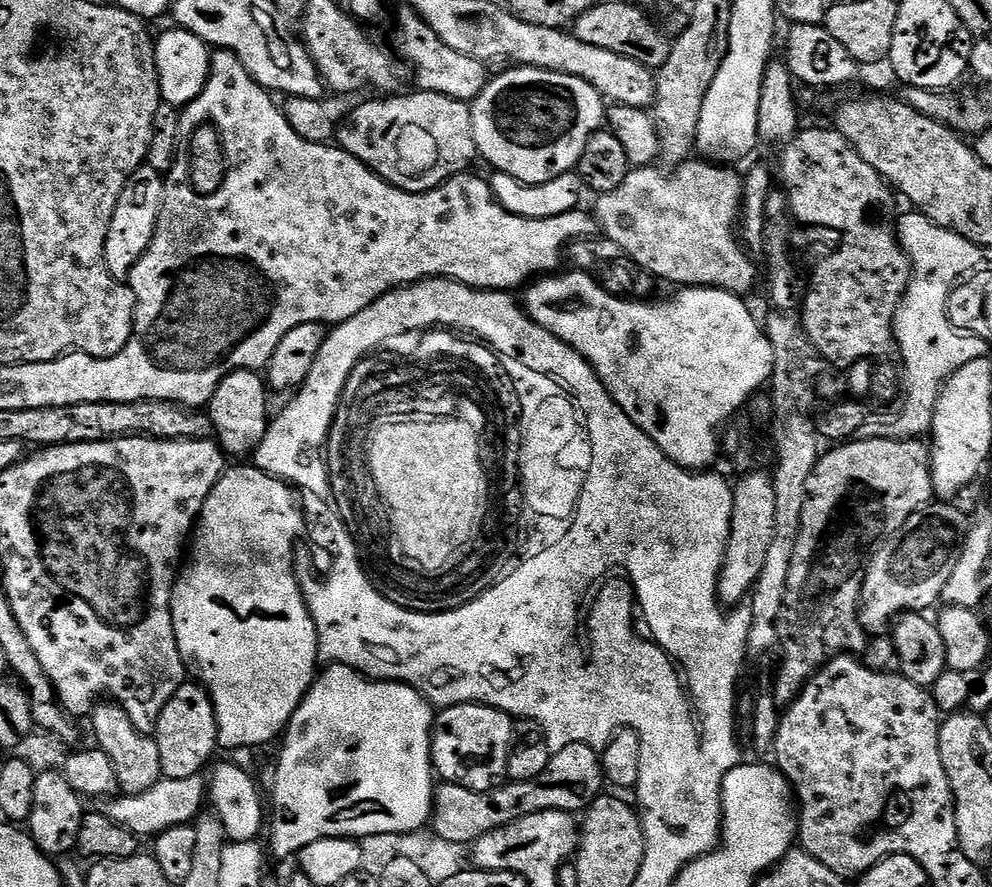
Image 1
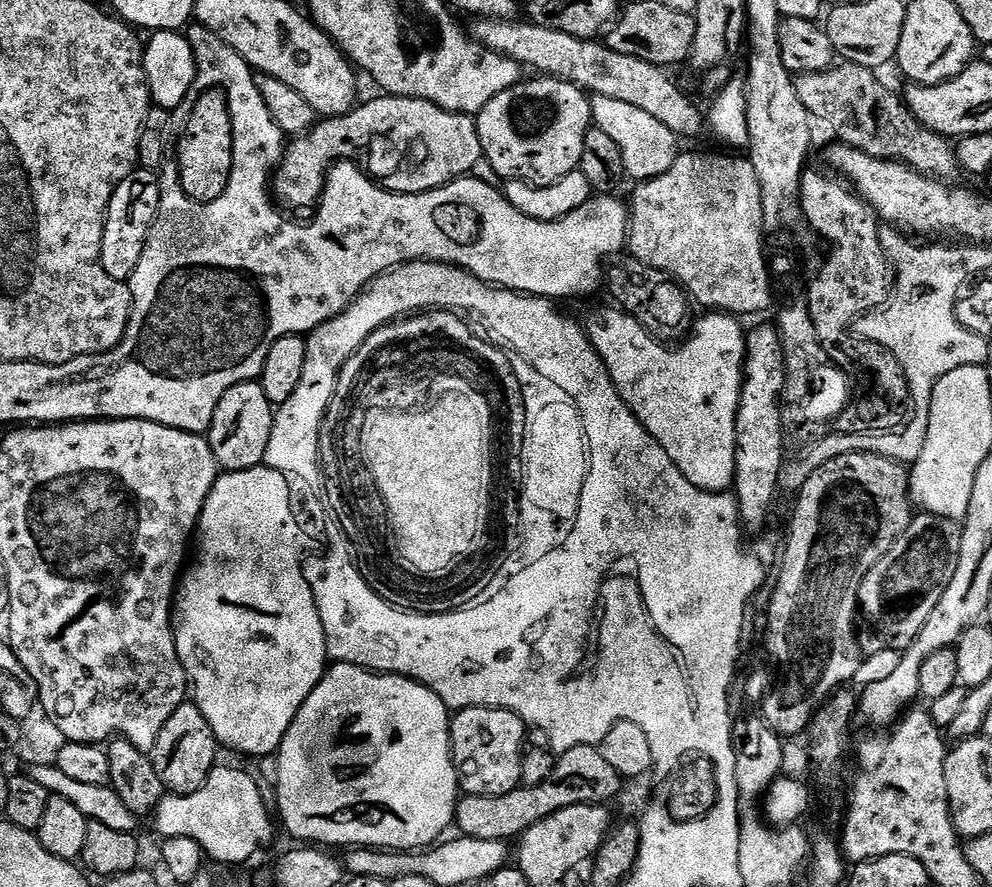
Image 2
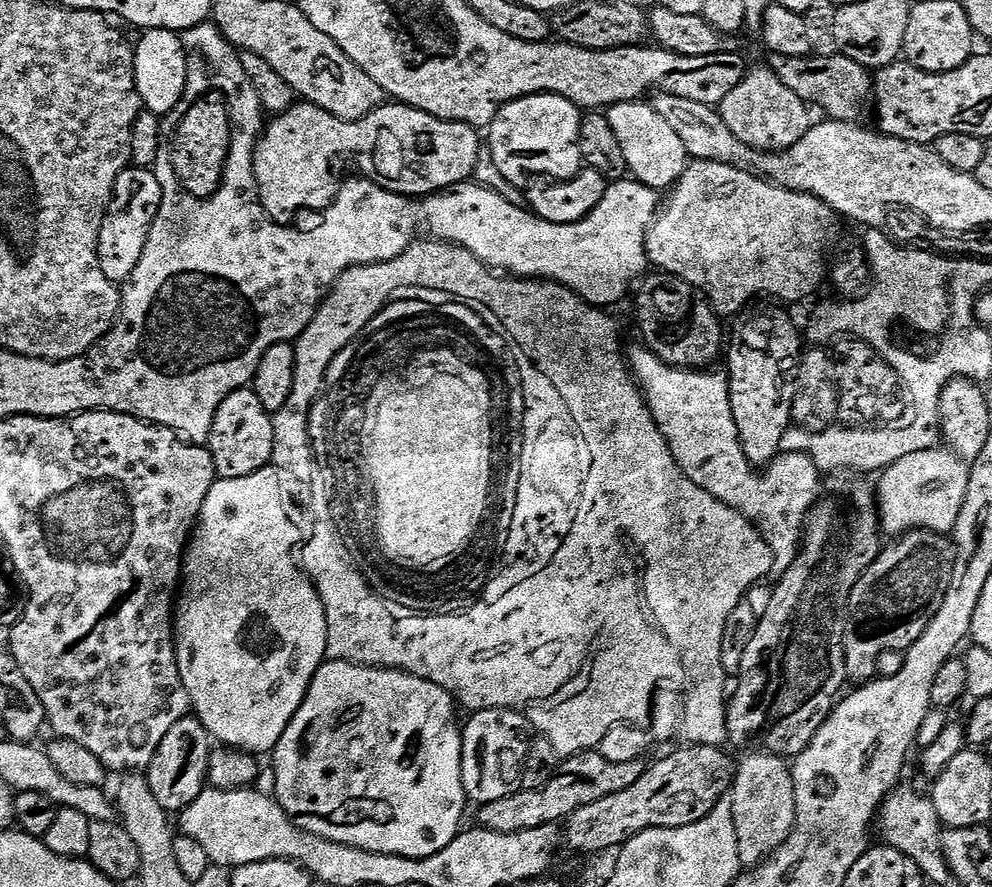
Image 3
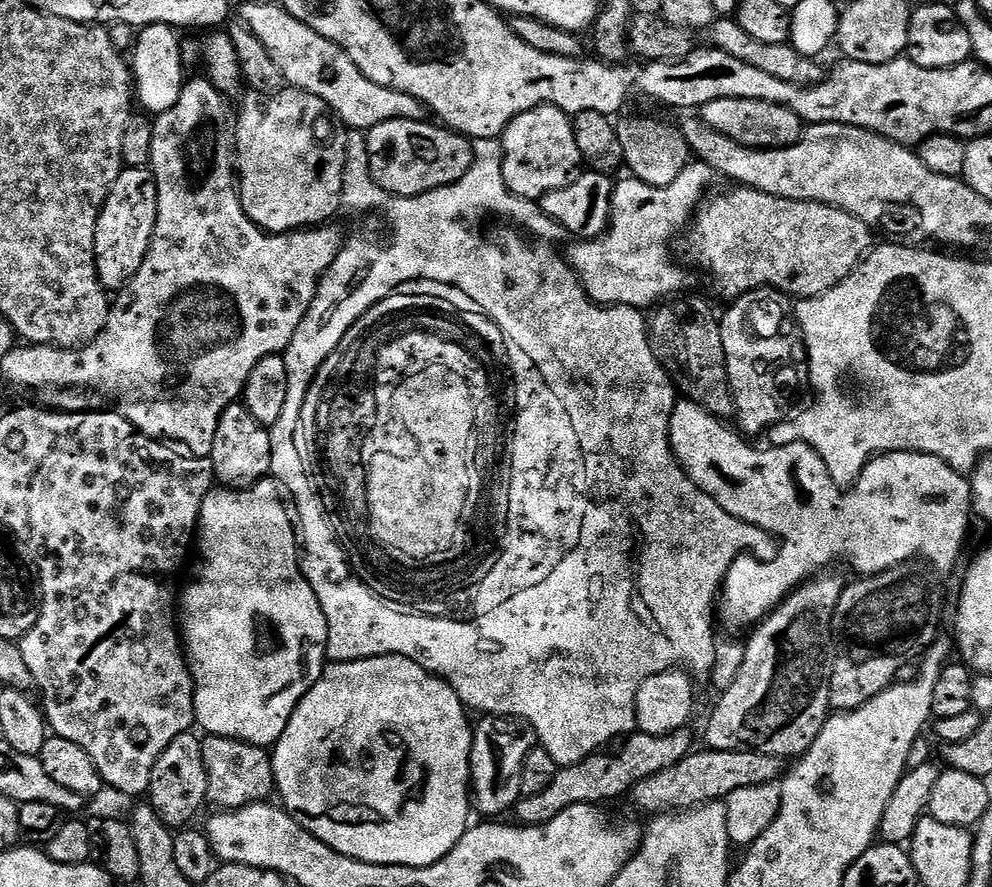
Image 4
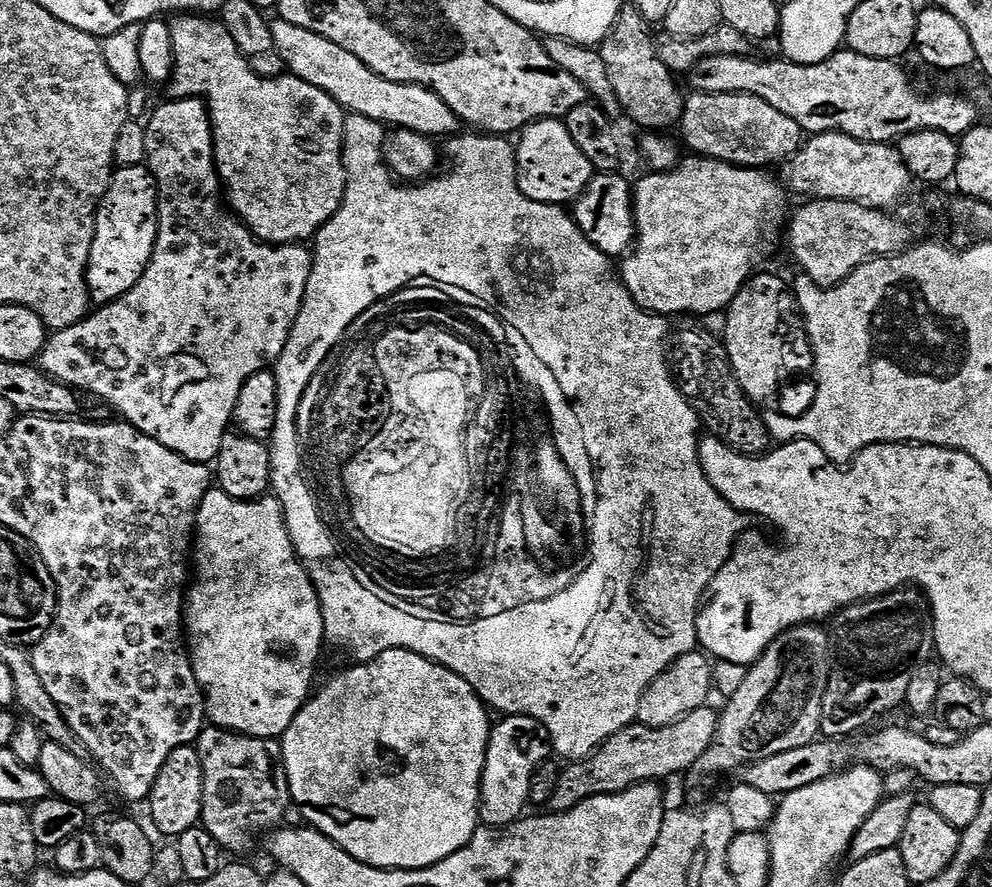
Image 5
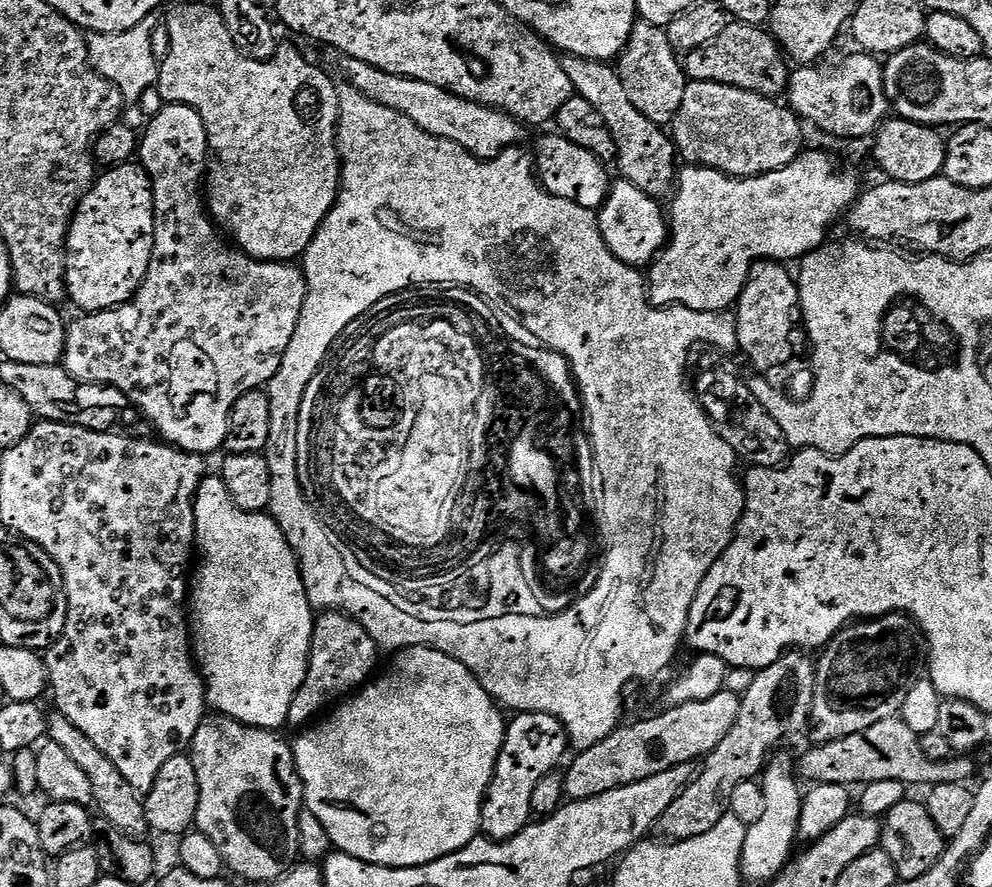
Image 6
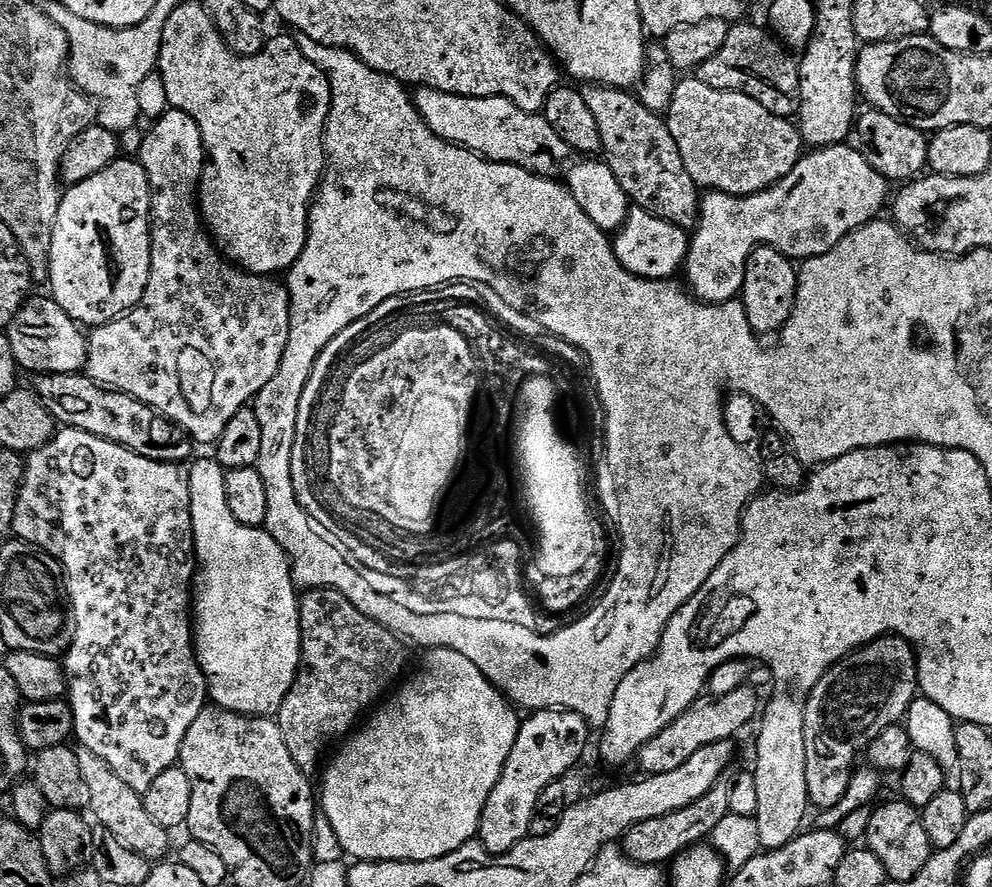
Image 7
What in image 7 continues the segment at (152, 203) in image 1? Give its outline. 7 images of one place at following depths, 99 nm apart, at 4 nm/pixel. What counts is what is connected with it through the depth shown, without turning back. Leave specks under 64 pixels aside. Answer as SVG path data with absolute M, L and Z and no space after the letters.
M135 159L115 160L102 170L102 174L94 174L94 178L86 178L86 182L71 185L61 195L58 218L52 227L47 283L52 284L50 299L58 302L70 319L81 326L95 326L127 316L134 306L138 306L151 269L152 187L146 170Z

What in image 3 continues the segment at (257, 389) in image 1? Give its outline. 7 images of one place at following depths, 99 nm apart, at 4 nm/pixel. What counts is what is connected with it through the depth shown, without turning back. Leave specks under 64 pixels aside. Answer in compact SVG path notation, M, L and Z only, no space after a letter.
M251 387L239 388L218 406L214 414L214 426L208 435L207 449L212 453L214 470L217 477L221 480L226 478L246 478L246 474L254 474L258 470L269 467L272 464L272 455L274 454L274 426L272 425L273 413L262 406L262 401L258 394L254 394Z

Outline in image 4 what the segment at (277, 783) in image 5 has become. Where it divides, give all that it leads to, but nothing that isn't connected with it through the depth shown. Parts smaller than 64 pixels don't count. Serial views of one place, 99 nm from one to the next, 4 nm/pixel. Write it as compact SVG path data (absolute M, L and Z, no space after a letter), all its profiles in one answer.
M205 735L202 740L202 758L208 771L207 803L220 810L258 804L276 792L272 757L267 747L248 744L245 740L231 740L225 736Z

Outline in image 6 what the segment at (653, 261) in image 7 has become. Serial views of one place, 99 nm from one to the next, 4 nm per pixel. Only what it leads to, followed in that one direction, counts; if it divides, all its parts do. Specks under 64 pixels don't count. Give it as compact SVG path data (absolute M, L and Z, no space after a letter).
M623 178L617 179L609 187L608 197L598 210L600 229L604 235L606 246L622 262L632 268L647 269L652 261L659 256L667 244L670 235L670 220L660 209L661 201L657 197L646 194L634 186L634 182Z

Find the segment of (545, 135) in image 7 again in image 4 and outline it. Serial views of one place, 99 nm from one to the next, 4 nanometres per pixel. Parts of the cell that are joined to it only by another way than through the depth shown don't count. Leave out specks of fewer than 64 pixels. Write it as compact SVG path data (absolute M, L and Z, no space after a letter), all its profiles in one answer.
M279 3L248 4L241 10L239 19L251 30L254 38L266 46L266 54L274 58L274 66L282 70L285 85L322 98L345 128L369 130L379 124L391 125L393 120L425 119L426 109L418 98L410 98L410 94L402 94L402 90L390 90L386 86L378 86L378 82L370 82L370 78L350 62L338 45L298 22L298 18L291 16Z

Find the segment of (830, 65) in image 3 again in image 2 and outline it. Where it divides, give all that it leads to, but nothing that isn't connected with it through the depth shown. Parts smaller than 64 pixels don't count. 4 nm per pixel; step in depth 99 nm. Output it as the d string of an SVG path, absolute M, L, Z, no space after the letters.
M847 62L833 63L831 68L795 77L796 89L809 116L832 127L841 144L862 150L879 160L899 160L923 176L951 181L958 172L956 150L949 137L922 126L903 99L900 100L879 80L871 68Z

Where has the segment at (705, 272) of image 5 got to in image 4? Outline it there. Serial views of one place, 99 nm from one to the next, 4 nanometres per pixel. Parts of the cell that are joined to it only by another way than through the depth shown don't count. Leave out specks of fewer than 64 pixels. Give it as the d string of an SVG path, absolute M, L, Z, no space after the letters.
M689 162L687 166L682 170L678 178L674 179L670 185L666 186L654 186L648 185L644 181L640 181L635 178L627 178L615 185L612 190L612 218L608 225L608 231L604 233L603 236L597 236L595 240L580 240L579 242L573 243L576 244L572 248L572 256L570 255L570 263L573 270L576 272L576 277L580 280L580 285L586 290L586 294L590 299L596 301L597 304L601 306L611 306L613 304L624 304L628 308L639 308L641 310L651 309L653 306L659 305L661 302L675 297L677 294L683 293L685 290L691 289L688 288L692 284L692 276L683 268L680 264L675 264L672 261L672 239L676 235L683 233L685 229L689 227L690 221L693 219L694 213L699 209L702 201L705 199L706 191L704 192L704 187L707 186L711 180L714 180L714 173L710 166L701 164L699 162Z

